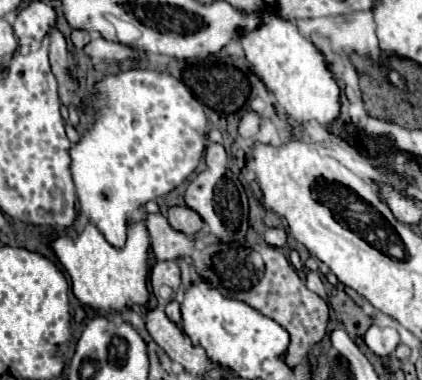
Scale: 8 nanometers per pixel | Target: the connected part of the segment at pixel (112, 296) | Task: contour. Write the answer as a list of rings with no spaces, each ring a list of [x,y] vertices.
[[[145,219],[129,221],[127,241],[121,249],[113,247],[103,233],[89,221],[75,237],[57,237],[49,243],[55,257],[61,261],[71,277],[73,295],[81,305],[99,311],[121,311],[133,305],[145,307],[149,303],[147,275],[149,275],[149,231]]]

